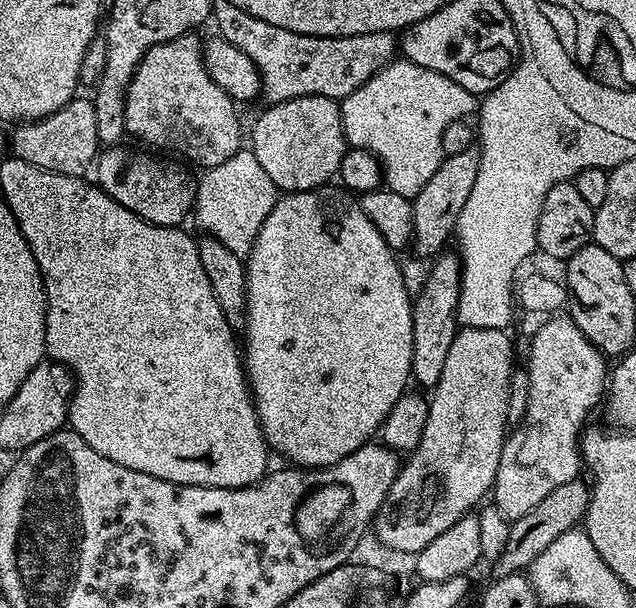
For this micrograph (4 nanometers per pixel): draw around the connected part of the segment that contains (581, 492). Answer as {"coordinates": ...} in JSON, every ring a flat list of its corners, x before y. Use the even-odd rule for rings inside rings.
{"coordinates":[[577,478,558,486,549,497,542,498,538,506,530,510,530,514,522,514,522,518,511,521,504,549,494,560,496,576,509,576,512,572,527,570,531,564,537,563,547,553,550,542,554,542,558,534,577,527,583,521,591,496,591,487,586,480,585,482,583,480]]}

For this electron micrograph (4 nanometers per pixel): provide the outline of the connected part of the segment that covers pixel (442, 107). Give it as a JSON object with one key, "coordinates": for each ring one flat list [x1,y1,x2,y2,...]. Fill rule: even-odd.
{"coordinates":[[397,58,386,65,374,78,370,78,354,94,345,96,339,101,342,130,348,148,361,148,374,155,383,165,383,183,387,191,397,192,409,198,415,198,434,178,434,170,444,161,442,150,442,130,450,126,450,122,462,120,464,116,477,111,477,93,466,90,466,86,458,86,446,74,438,74,434,70,426,70,414,62]]}

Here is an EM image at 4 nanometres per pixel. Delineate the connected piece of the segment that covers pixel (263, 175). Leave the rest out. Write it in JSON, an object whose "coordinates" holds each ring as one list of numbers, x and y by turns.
{"coordinates":[[241,148,226,162,205,169,197,179,196,203,193,207,196,220,203,233,215,237,224,246,241,256,252,248,262,222,276,205,278,189,266,170,259,165,250,148]]}

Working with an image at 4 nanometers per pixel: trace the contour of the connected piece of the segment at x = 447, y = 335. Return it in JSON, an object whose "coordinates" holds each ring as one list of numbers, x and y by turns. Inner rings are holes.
{"coordinates":[[440,254,431,261,432,269,412,301,412,321,414,322,414,350,412,351,411,379,421,384,424,390,436,387,438,378,442,378,442,365,446,363,446,354,458,331,456,311,460,301,460,283,462,269,459,255],[424,387,424,388,423,388]]}

